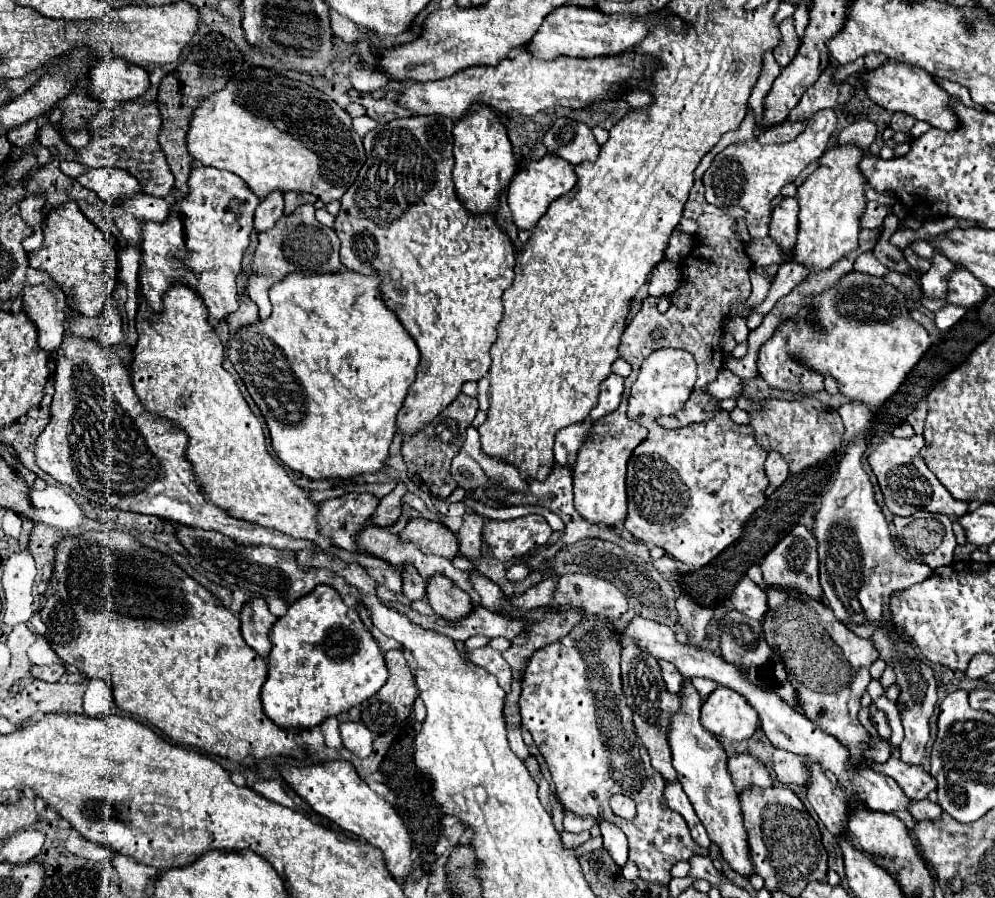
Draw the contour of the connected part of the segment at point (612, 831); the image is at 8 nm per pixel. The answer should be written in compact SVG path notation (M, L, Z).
M601 818L601 822L597 822L601 828L601 836L603 836L603 848L613 856L613 860L623 866L627 862L627 838L621 832L621 828L613 826L611 822L605 822Z

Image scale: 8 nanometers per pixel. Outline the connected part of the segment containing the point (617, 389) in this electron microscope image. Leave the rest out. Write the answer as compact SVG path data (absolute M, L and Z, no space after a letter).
M611 374L603 384L601 392L598 395L597 406L590 411L590 418L598 420L599 418L617 410L623 394L623 378Z

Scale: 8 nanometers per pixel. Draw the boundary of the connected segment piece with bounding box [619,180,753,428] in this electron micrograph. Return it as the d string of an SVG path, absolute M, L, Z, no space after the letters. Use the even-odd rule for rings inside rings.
M695 180L689 200L685 204L683 216L697 222L697 236L699 244L691 250L687 258L681 260L681 286L673 296L669 296L671 306L667 312L657 310L657 298L645 298L641 304L641 310L631 318L629 328L625 330L625 336L619 344L619 358L627 360L631 364L631 372L639 372L641 362L657 348L681 348L693 354L697 362L697 382L693 388L693 394L685 402L685 406L673 414L673 416L661 416L657 422L663 428L685 428L697 422L709 422L713 414L721 410L719 400L707 394L707 386L717 378L721 366L721 348L719 348L719 336L725 318L729 316L729 310L733 304L743 302L751 294L751 282L749 282L749 270L751 260L745 254L745 244L735 232L735 218L725 214L721 208L711 206L703 196L703 182ZM655 330L663 330L663 336L659 340L653 340L651 334Z

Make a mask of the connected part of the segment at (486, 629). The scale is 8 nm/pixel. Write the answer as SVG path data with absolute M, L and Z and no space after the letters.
M399 602L393 606L397 606L401 612L407 612L407 616L413 622L417 622L419 626L435 630L435 632L445 634L459 642L465 642L467 638L471 638L475 634L483 634L489 638L503 636L507 640L513 640L515 636L519 636L523 632L521 622L517 622L515 618L501 618L501 614L493 614L491 610L485 610L485 606L473 606L471 616L465 616L463 620L457 620L457 622L449 622L445 618L439 618L437 614L423 616L423 614L415 612L413 608L403 606Z

